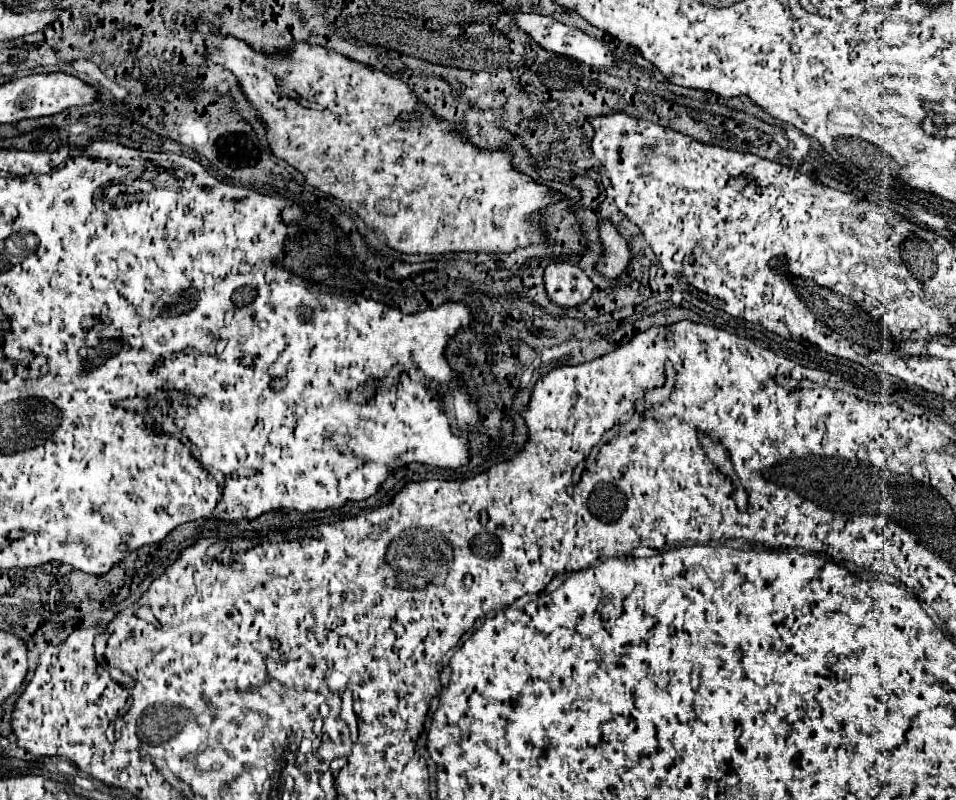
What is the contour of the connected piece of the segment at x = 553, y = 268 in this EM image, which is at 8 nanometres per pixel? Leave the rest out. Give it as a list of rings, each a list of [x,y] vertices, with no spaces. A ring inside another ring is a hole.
[[[567,260],[547,264],[543,280],[549,298],[557,306],[577,306],[585,302],[593,292],[593,282],[589,276]]]

